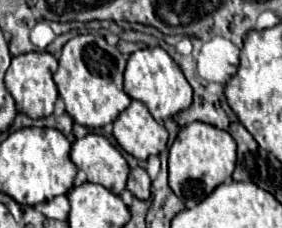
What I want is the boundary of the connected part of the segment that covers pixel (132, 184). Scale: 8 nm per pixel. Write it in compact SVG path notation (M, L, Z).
M133 168L129 172L129 180L127 180L127 190L131 190L131 194L139 200L149 200L149 188L151 188L151 180L147 176L147 172L143 168Z

